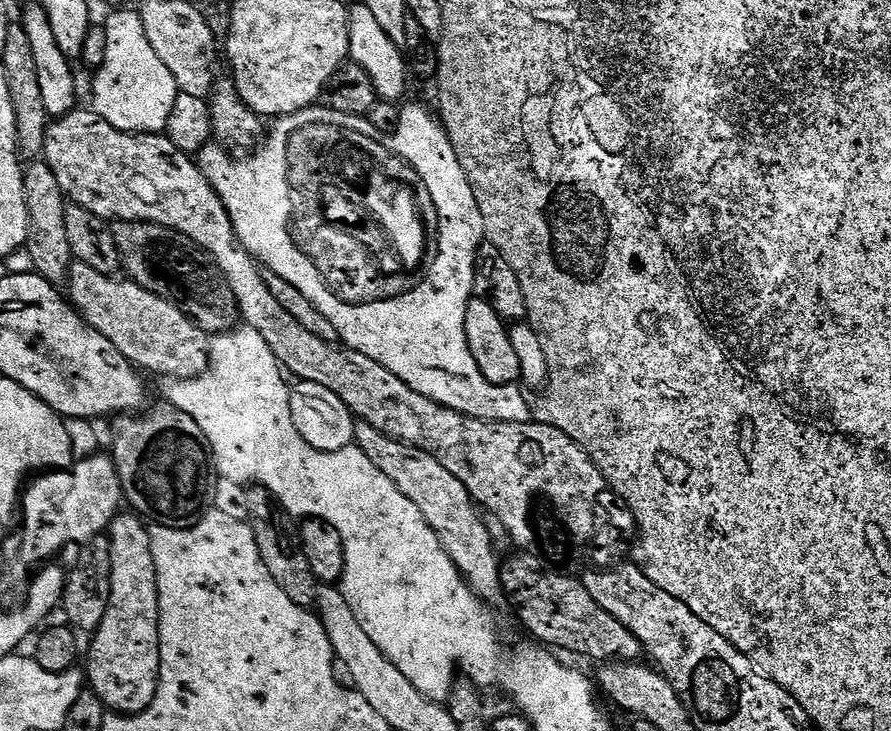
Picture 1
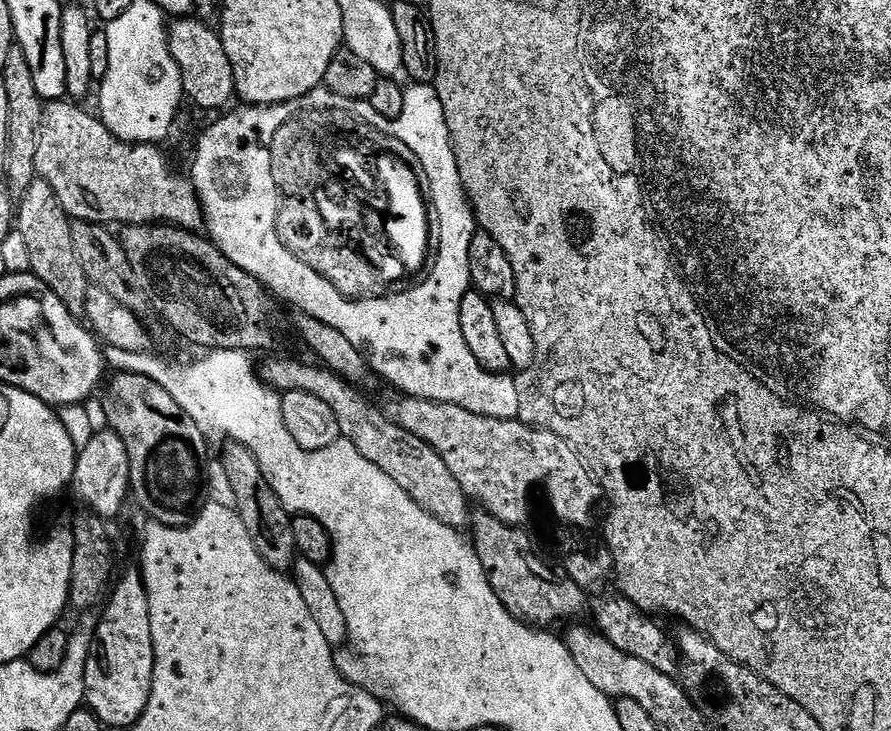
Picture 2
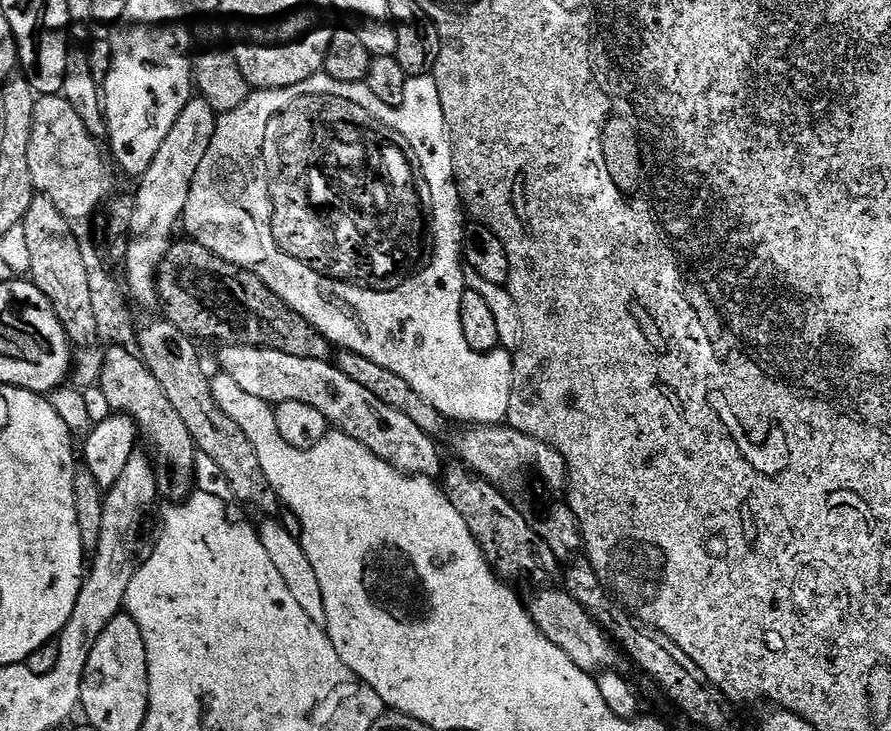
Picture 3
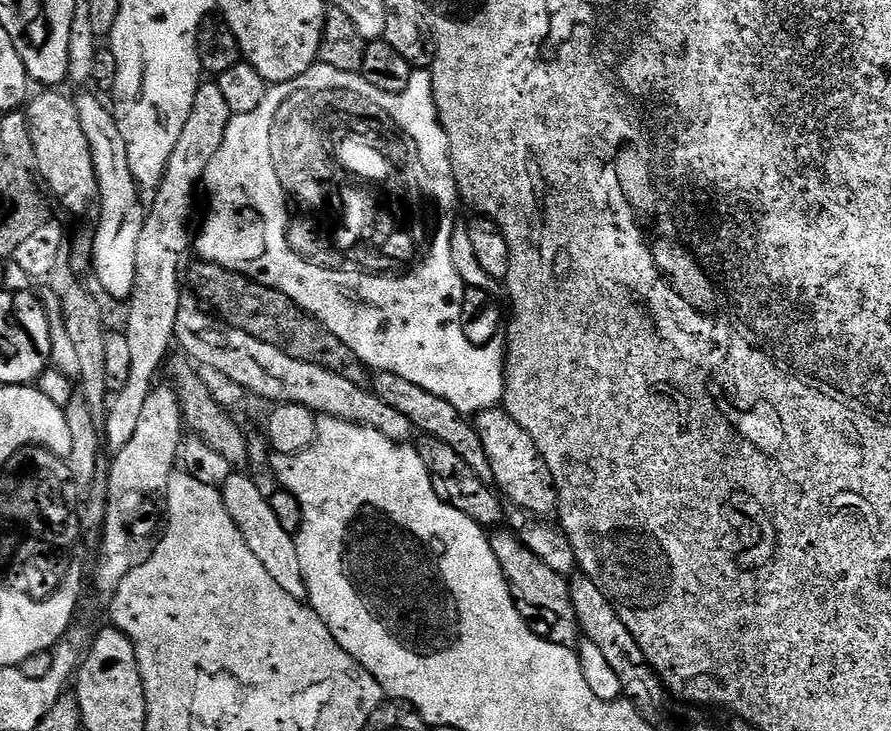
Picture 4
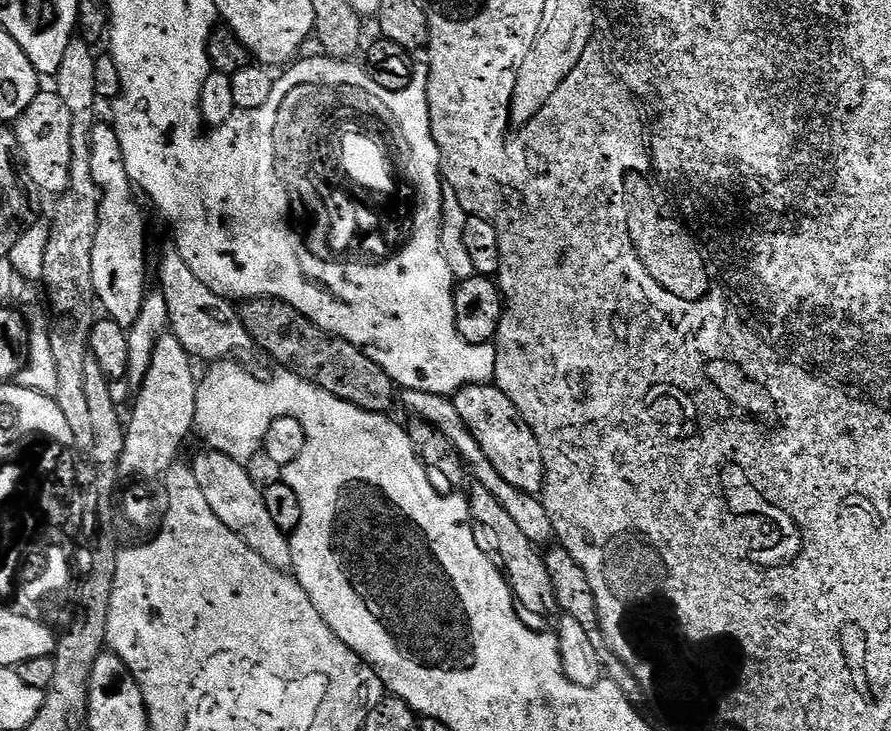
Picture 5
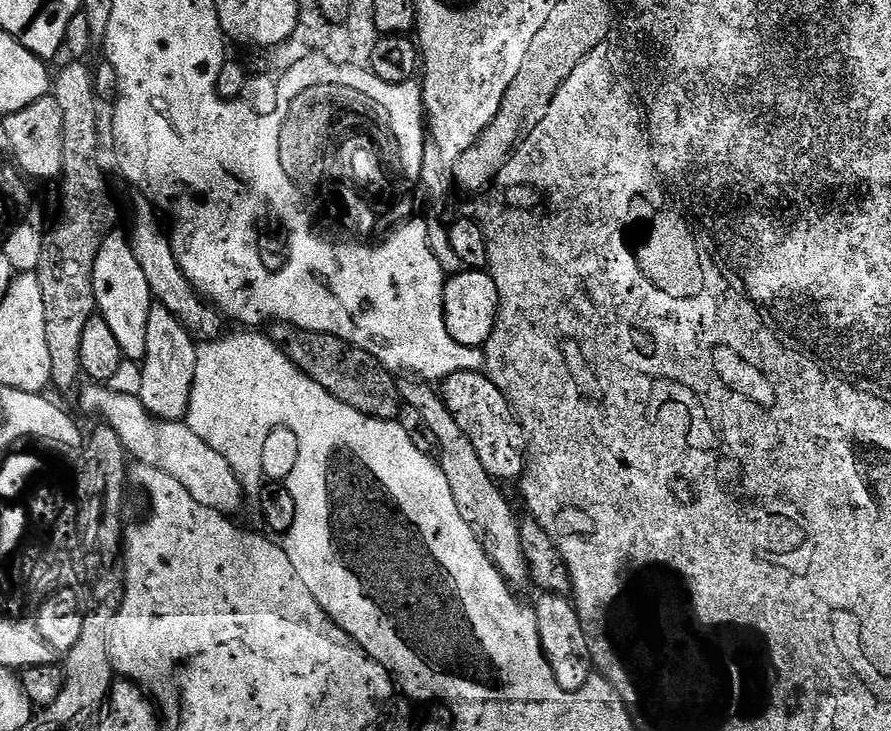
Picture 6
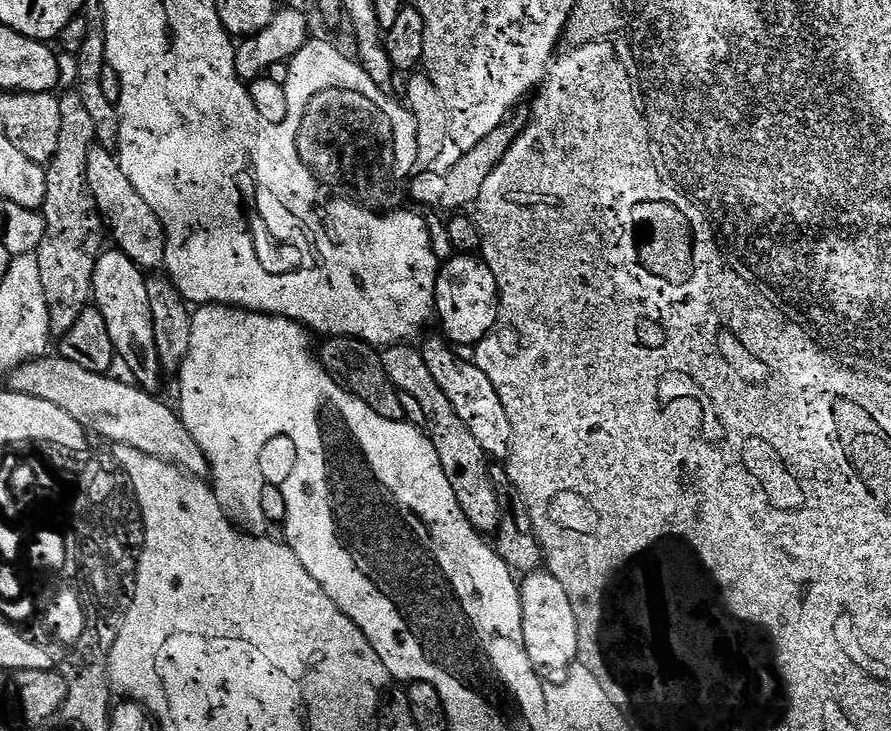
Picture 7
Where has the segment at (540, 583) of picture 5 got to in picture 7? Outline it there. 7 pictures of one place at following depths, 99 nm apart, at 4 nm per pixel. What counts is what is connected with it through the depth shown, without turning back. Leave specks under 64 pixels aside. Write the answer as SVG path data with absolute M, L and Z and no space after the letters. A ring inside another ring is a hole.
M393 346L380 352L380 361L384 373L390 378L393 388L410 394L416 399L426 413L426 431L434 450L438 450L438 462L442 462L442 470L446 470L446 479L454 489L454 498L458 498L458 506L462 506L462 514L475 526L481 534L495 533L500 527L500 509L502 499L496 493L496 484L488 473L490 457L478 446L474 434L466 430L466 422L458 418L454 406L450 406L450 398L442 394L442 386L434 382L434 374L430 374L430 366L426 366L424 353L416 346Z

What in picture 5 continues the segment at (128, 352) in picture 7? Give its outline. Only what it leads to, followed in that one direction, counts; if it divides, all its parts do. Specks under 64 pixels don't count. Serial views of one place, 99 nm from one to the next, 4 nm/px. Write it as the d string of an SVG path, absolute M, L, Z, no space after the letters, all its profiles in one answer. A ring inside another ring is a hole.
M98 122L92 127L90 174L94 174L94 182L100 191L100 229L94 238L92 255L96 299L103 315L127 330L138 318L149 287L150 268L144 265L148 260L144 253L148 240L144 237L144 212L135 200L138 192L126 174L126 158L122 158L122 146L111 123Z

